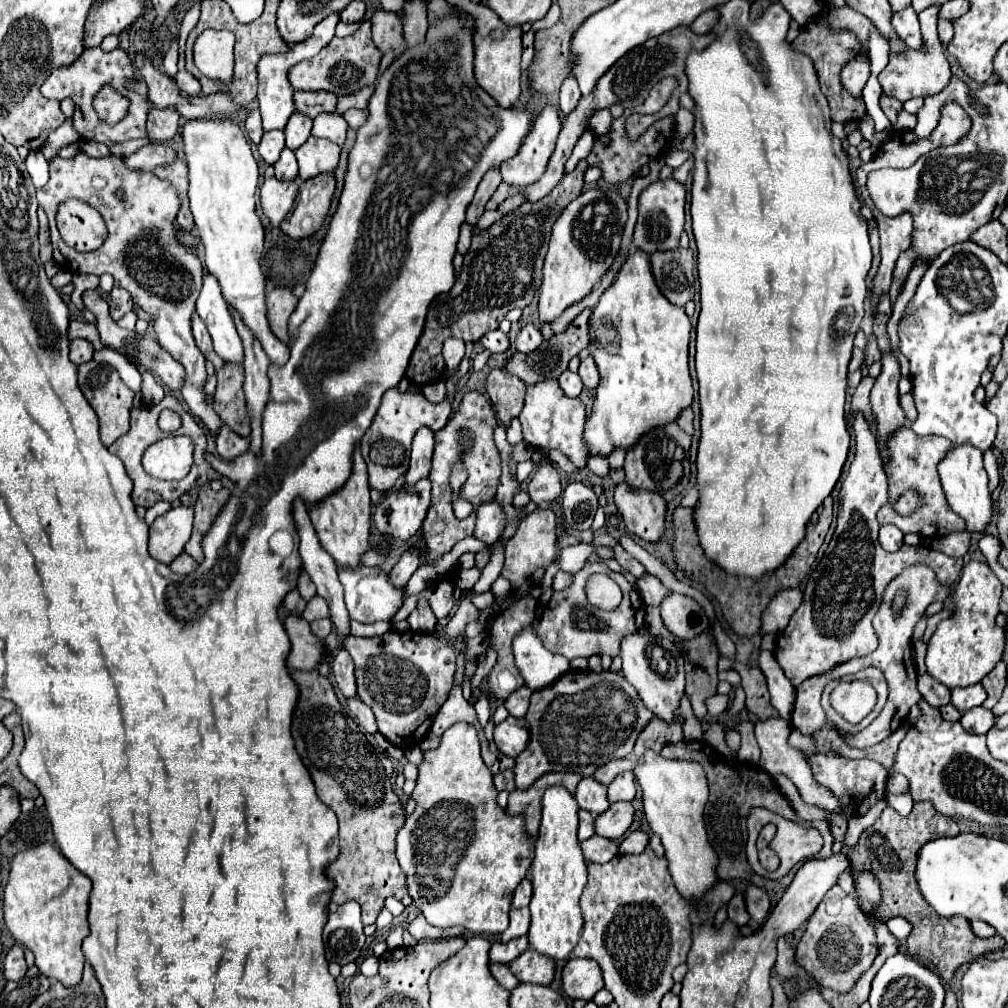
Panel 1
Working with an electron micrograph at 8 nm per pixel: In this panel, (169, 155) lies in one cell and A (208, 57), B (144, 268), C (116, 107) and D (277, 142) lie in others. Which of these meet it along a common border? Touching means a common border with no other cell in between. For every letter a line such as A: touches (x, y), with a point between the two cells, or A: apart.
A: apart
B: touches (134, 169)
C: apart
D: apart

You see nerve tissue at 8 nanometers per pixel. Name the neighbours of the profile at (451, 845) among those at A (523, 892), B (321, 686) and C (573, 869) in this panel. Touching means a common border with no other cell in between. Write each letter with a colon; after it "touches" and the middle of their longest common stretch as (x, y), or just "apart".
A: touches (513, 892)
B: touches (400, 864)
C: touches (532, 854)

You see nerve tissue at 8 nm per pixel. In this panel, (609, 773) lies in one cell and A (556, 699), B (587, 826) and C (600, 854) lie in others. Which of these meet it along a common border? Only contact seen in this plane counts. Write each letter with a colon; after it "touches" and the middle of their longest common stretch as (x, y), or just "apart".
A: touches (609, 761)
B: apart
C: apart

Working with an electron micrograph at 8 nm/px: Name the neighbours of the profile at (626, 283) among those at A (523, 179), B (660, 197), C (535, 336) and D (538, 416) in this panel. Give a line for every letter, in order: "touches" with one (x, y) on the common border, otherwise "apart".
A: apart
B: touches (642, 251)
C: apart
D: touches (583, 438)

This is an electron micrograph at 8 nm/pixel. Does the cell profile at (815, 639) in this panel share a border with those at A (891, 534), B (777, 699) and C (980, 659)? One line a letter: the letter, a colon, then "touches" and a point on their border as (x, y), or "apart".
A: touches (881, 545)
B: touches (782, 670)
C: touches (959, 576)

